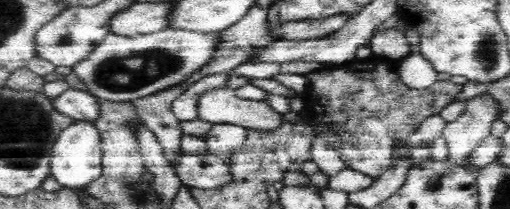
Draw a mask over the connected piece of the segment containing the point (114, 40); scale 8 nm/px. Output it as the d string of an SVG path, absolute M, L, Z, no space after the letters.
M169 27L155 33L145 33L133 37L115 35L109 32L101 40L100 44L85 61L79 61L77 66L72 67L72 72L77 74L81 83L85 84L85 91L98 99L107 101L135 101L137 98L163 92L164 89L175 88L177 84L183 84L193 73L205 69L216 59L216 45L223 40L223 30L213 33L197 33L191 29L171 29Z

